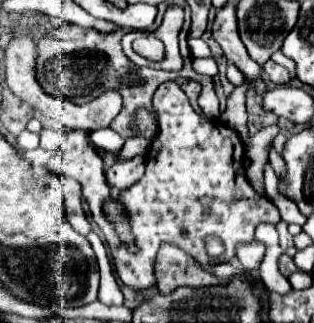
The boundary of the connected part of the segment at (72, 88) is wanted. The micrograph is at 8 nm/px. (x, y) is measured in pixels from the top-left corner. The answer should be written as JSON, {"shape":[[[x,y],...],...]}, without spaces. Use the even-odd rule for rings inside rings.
{"shape":[[[189,20],[183,26],[183,32],[179,36],[181,40],[181,56],[185,60],[181,72],[165,72],[165,70],[153,70],[153,68],[141,68],[135,66],[121,50],[121,36],[123,30],[117,30],[115,34],[99,34],[95,30],[85,30],[85,28],[77,28],[77,26],[65,26],[65,30],[57,30],[55,34],[49,34],[45,38],[41,38],[37,42],[37,80],[41,82],[43,90],[47,94],[53,94],[61,100],[69,100],[75,104],[87,104],[91,100],[95,100],[99,94],[103,94],[109,88],[115,88],[121,92],[123,96],[123,110],[115,116],[115,120],[111,122],[111,128],[121,136],[121,138],[133,138],[137,136],[137,130],[133,130],[133,118],[135,112],[145,108],[153,114],[153,118],[157,120],[157,112],[153,110],[153,92],[157,90],[157,86],[161,82],[169,82],[175,80],[179,76],[183,78],[193,78],[197,82],[201,82],[202,92],[198,98],[198,104],[202,109],[202,113],[210,120],[216,120],[220,117],[219,100],[214,91],[213,78],[197,74],[193,70],[193,58],[189,54],[187,48],[187,28],[189,28]]]}

